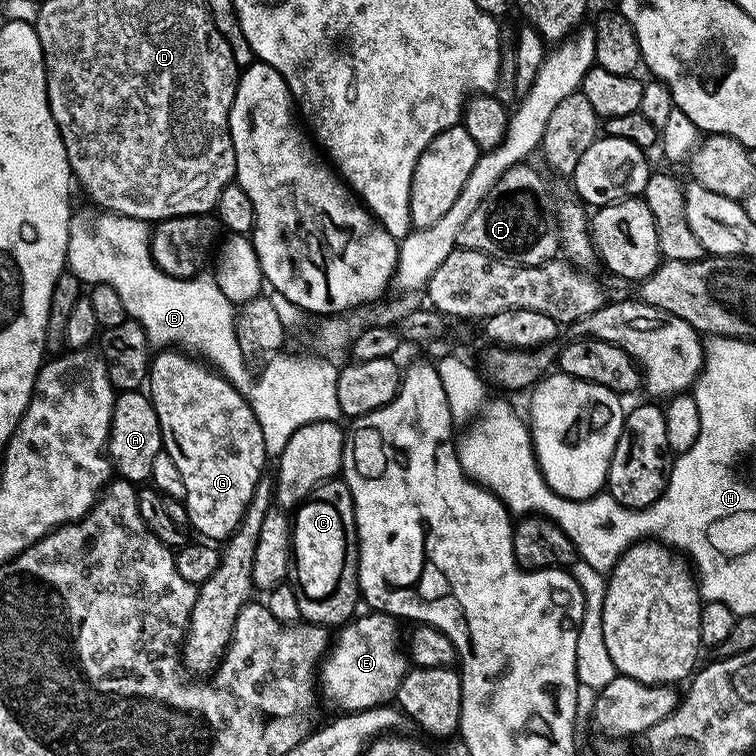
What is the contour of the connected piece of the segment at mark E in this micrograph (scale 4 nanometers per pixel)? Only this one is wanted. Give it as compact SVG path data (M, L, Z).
M365 611L348 621L335 633L330 647L318 668L318 692L340 708L341 713L379 708L395 701L396 691L410 664L402 651L401 625L397 617L386 612Z

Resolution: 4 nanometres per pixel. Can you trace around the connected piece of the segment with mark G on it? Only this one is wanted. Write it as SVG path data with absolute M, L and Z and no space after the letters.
M160 350L151 357L146 392L152 397L152 405L158 414L162 450L174 458L174 466L178 466L178 474L182 474L188 524L196 527L205 541L227 541L242 522L246 506L265 475L264 435L262 426L258 426L258 418L254 418L254 410L250 410L242 394L238 394L226 377L184 350Z

